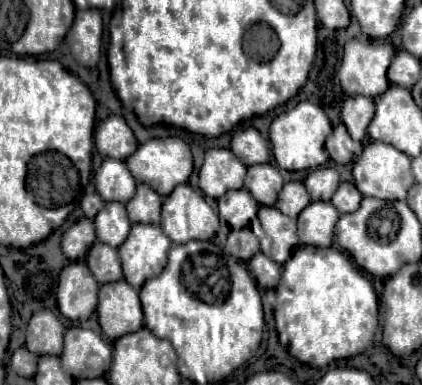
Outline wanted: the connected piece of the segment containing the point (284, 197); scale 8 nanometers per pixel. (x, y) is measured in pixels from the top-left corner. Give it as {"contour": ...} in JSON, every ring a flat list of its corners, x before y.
{"contour":[[285,182,285,186,279,192,279,200,277,200,277,208,287,214,289,218,297,218,299,212,311,202,305,186,301,182]]}

